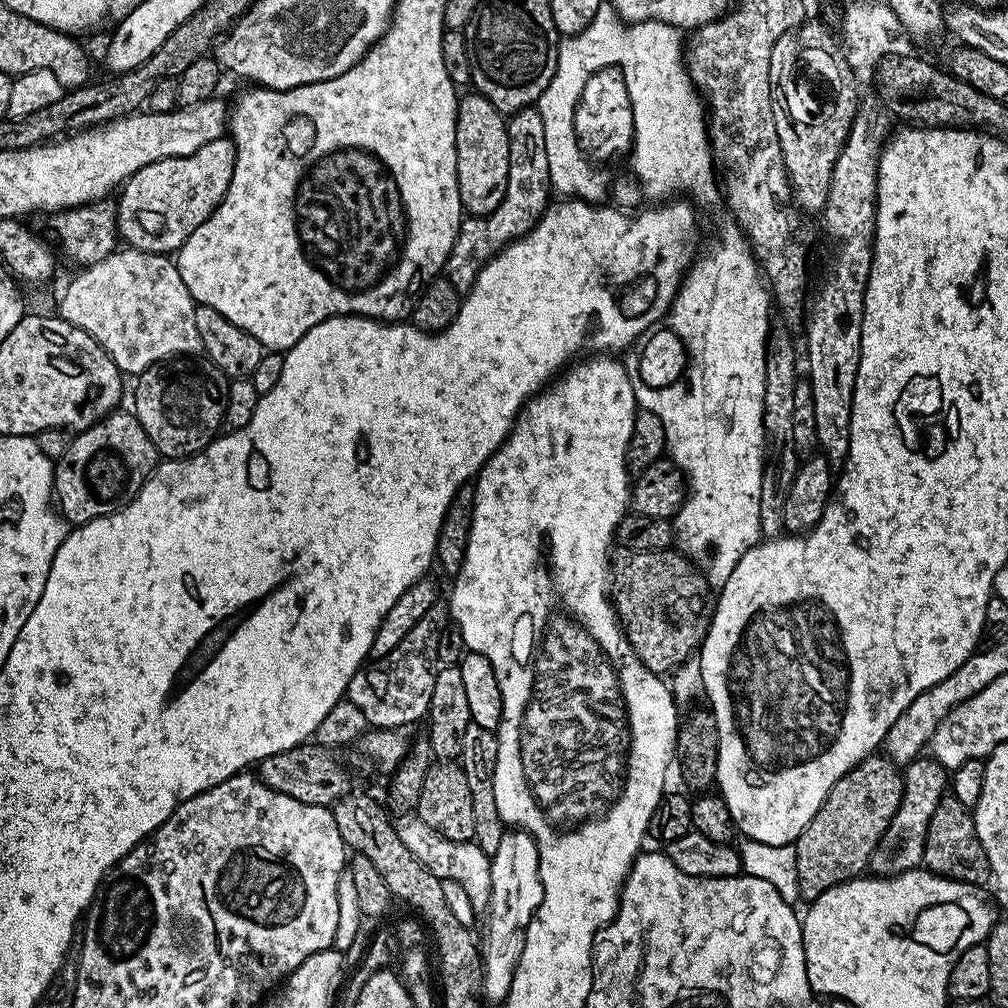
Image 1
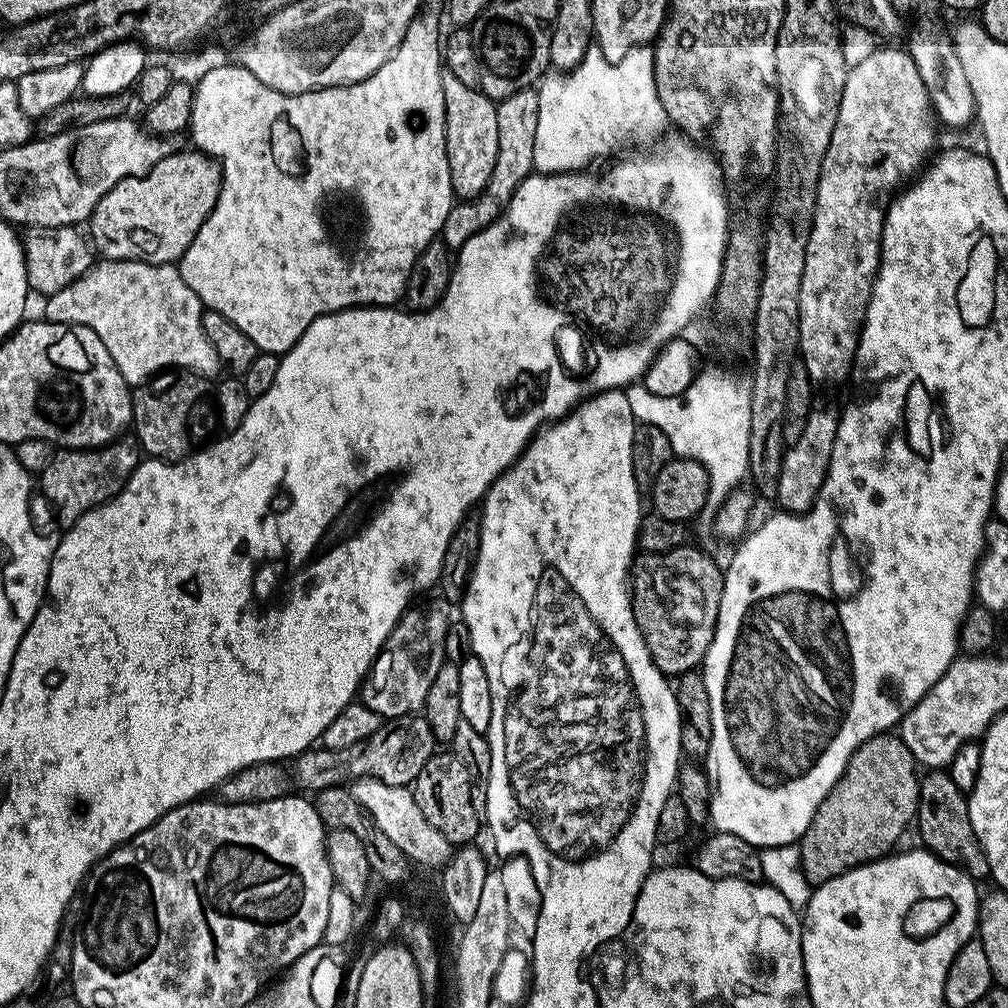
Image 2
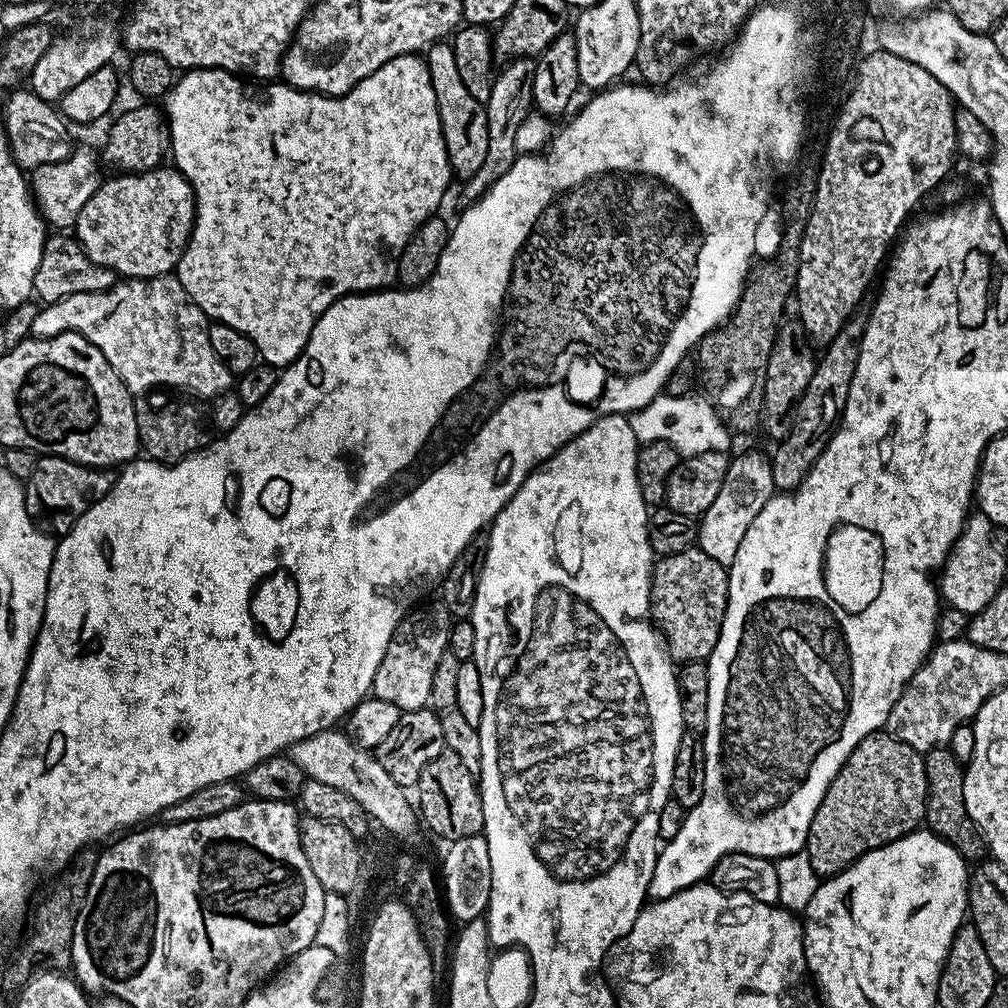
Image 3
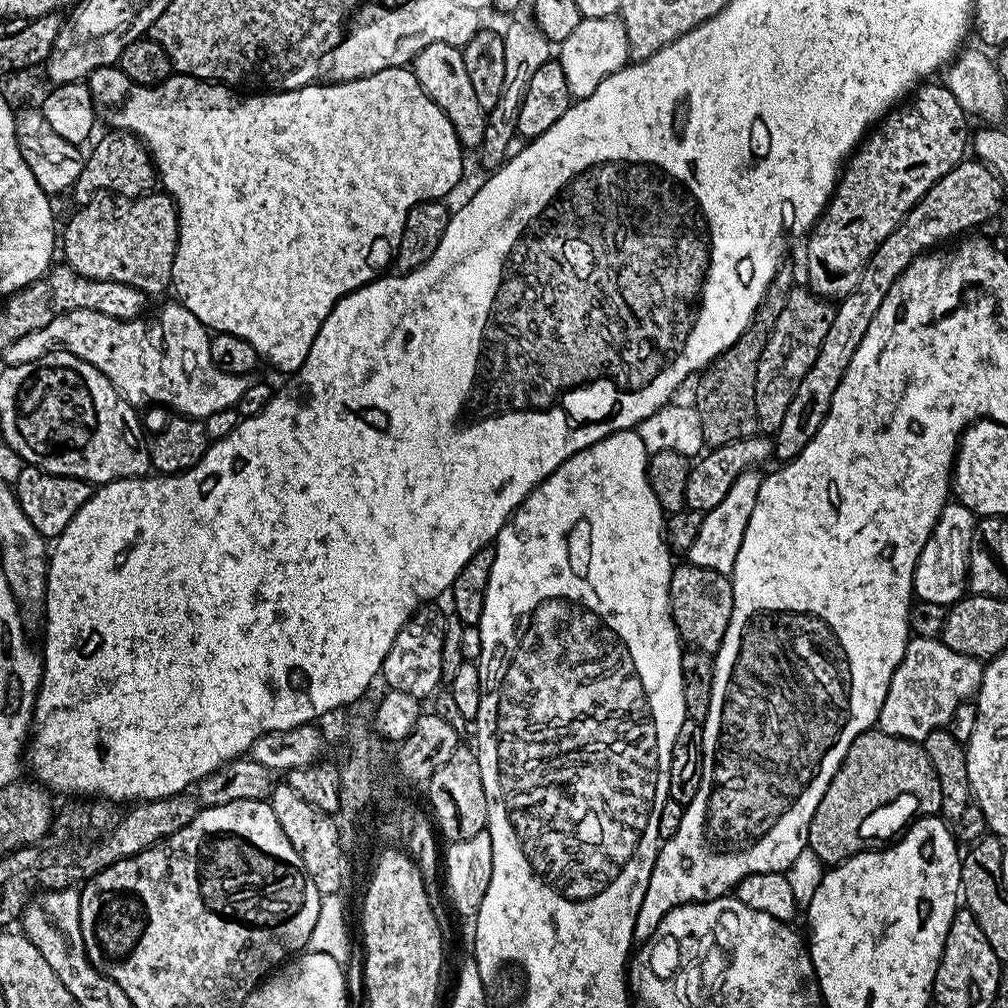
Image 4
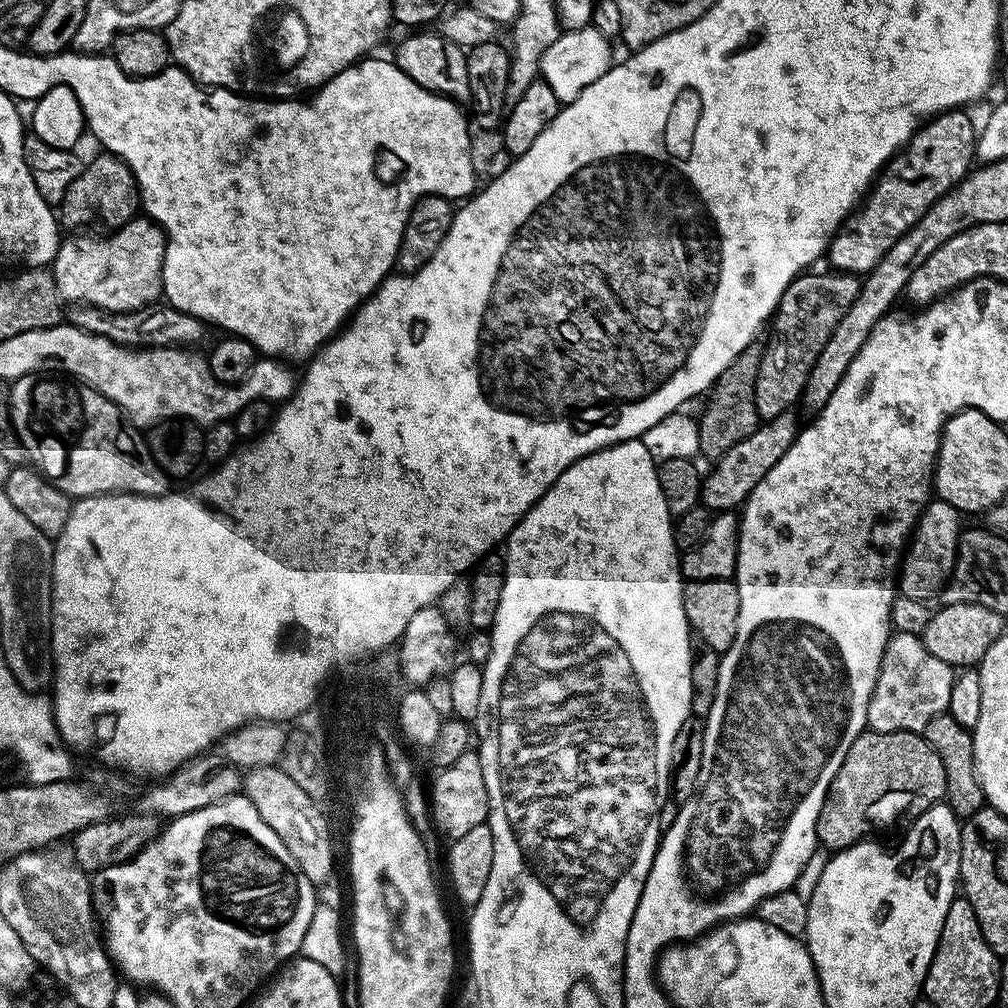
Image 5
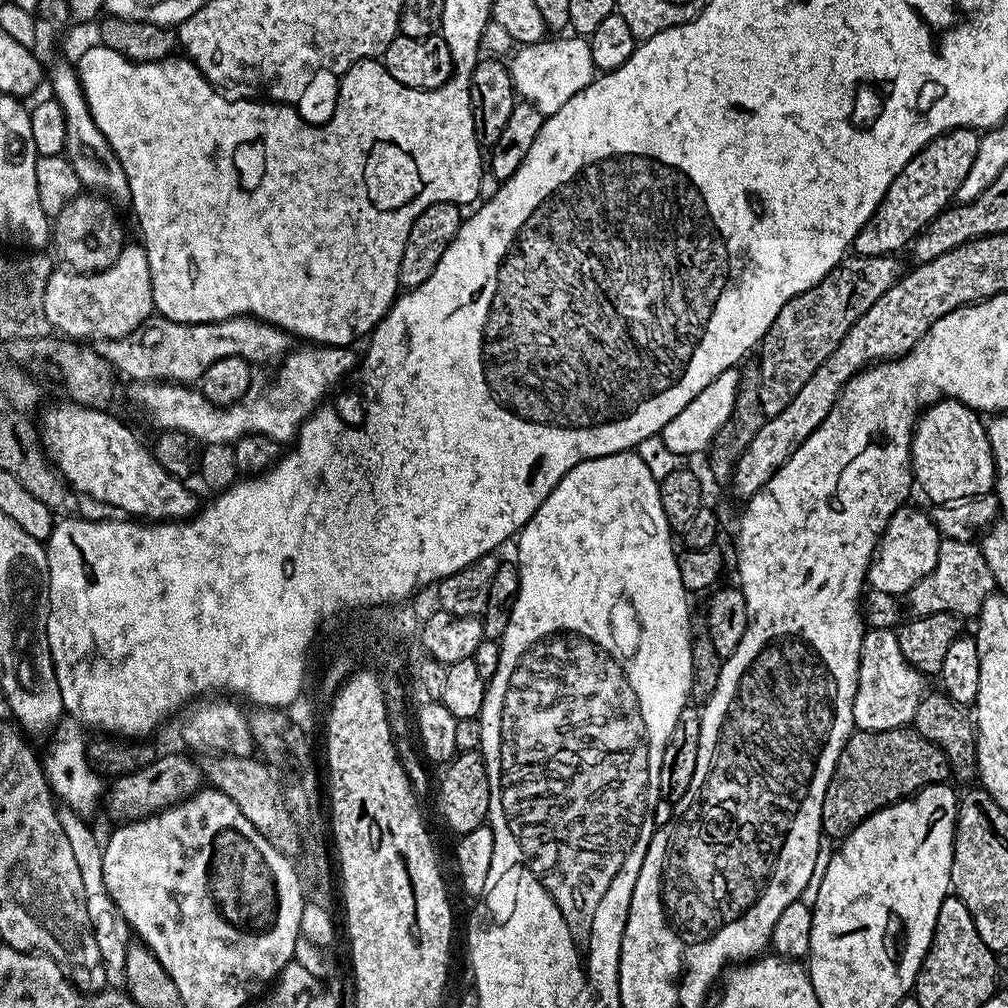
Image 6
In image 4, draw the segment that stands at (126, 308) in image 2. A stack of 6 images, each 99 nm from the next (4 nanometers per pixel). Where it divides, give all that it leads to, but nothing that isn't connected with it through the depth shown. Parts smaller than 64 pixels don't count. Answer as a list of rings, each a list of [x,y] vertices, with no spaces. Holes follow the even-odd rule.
[[[171,302],[160,313],[156,320],[147,324],[147,319],[119,320],[110,314],[102,314],[94,310],[74,310],[53,315],[42,330],[34,330],[34,334],[26,334],[26,338],[18,338],[2,353],[5,365],[21,364],[22,362],[34,362],[34,358],[42,358],[48,352],[63,350],[90,362],[110,382],[120,395],[133,406],[140,404],[165,404],[173,408],[173,413],[189,418],[203,418],[215,414],[217,410],[235,408],[238,398],[246,394],[250,380],[246,376],[226,374],[214,366],[214,358],[210,358],[210,332],[204,324],[190,310],[186,310],[179,302]]]

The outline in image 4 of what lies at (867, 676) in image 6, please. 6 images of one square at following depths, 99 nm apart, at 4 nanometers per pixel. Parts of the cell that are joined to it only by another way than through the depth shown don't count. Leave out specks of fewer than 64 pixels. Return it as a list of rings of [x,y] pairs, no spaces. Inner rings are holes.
[[[912,636],[906,646],[906,654],[902,662],[894,670],[894,678],[890,678],[890,686],[886,690],[886,702],[882,702],[879,731],[901,736],[907,740],[923,742],[935,728],[947,728],[954,718],[954,710],[960,704],[969,703],[980,691],[980,683],[984,677],[984,664],[973,656],[958,654],[944,644],[943,639],[931,640],[921,636]]]

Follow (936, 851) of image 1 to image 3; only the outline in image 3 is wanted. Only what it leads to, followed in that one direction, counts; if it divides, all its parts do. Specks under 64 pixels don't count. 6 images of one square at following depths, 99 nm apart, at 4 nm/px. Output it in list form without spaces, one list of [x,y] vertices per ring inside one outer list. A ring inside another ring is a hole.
[[[941,746],[923,753],[928,779],[928,808],[924,812],[927,827],[941,836],[966,862],[980,862],[985,859],[986,845],[974,821],[966,814],[964,801],[964,769],[965,765],[954,758],[951,748]]]

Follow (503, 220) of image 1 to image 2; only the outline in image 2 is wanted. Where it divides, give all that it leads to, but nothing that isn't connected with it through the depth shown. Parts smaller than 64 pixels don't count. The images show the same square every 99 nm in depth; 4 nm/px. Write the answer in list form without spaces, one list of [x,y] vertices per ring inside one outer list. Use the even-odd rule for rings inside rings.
[[[535,87],[523,88],[510,98],[499,101],[496,106],[498,114],[498,159],[494,161],[494,170],[490,173],[490,182],[486,190],[472,200],[460,200],[453,203],[446,222],[442,239],[450,250],[459,250],[474,234],[490,226],[500,217],[508,203],[514,198],[516,188],[534,172],[534,130],[538,130],[538,91]]]

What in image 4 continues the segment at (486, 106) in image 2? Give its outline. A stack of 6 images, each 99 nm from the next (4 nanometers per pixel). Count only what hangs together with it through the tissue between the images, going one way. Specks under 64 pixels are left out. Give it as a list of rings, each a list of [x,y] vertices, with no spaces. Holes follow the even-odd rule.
[[[433,42],[413,58],[410,70],[430,102],[434,102],[434,106],[438,106],[438,110],[442,110],[446,118],[450,118],[450,126],[454,126],[454,134],[458,134],[460,147],[465,150],[479,149],[482,134],[486,134],[488,118],[478,103],[478,97],[474,95],[474,85],[470,83],[466,71],[463,51],[446,42]]]

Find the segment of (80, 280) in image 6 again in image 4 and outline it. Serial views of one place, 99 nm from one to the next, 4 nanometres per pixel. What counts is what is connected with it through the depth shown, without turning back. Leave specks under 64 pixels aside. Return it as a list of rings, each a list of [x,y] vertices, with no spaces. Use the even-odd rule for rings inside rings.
[[[153,190],[146,196],[138,196],[127,201],[120,212],[121,201],[111,194],[97,194],[90,202],[79,205],[76,213],[62,228],[63,259],[85,278],[113,280],[145,294],[168,292],[172,282],[174,258],[178,246],[178,214],[176,204],[163,191]]]

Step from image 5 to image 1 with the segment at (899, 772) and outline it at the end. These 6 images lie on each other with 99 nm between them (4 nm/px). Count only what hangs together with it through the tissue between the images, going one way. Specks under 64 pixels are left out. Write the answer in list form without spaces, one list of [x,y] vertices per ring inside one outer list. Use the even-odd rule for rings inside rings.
[[[873,754],[863,760],[861,764],[856,764],[842,778],[838,778],[838,782],[834,782],[834,786],[830,790],[828,797],[824,799],[824,804],[818,810],[818,814],[814,814],[814,818],[810,818],[810,822],[802,830],[802,834],[794,841],[796,849],[796,865],[798,866],[798,890],[801,897],[805,901],[811,902],[817,900],[822,894],[826,894],[826,890],[830,890],[834,886],[846,883],[847,880],[855,880],[861,875],[860,871],[868,868],[868,859],[874,854],[874,850],[878,846],[878,842],[882,838],[882,834],[886,834],[886,826],[890,822],[890,818],[894,818],[894,814],[898,810],[898,806],[902,802],[902,794],[904,793],[904,778],[901,769],[893,764],[884,754]]]

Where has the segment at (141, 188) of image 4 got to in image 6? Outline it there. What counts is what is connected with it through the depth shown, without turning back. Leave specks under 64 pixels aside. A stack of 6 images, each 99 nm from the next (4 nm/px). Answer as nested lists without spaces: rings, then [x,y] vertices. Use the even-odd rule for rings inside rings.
[[[81,194],[74,197],[70,202],[66,202],[66,206],[62,206],[62,210],[54,217],[50,224],[50,244],[51,247],[56,247],[55,255],[58,257],[60,255],[61,265],[67,266],[73,272],[100,272],[104,268],[108,268],[111,264],[116,261],[120,251],[124,249],[126,243],[126,237],[124,237],[124,224],[120,221],[120,216],[115,212],[117,209],[114,207],[113,201],[99,195],[99,194]]]

